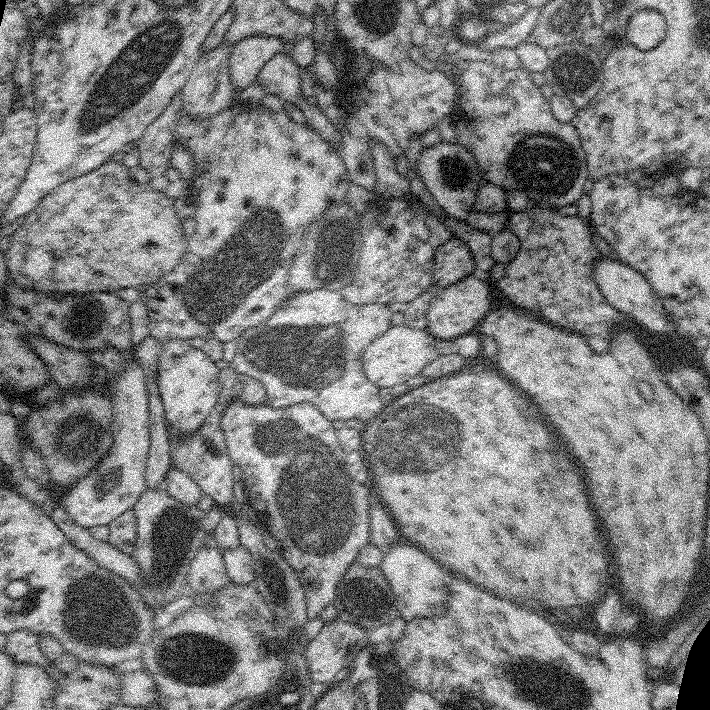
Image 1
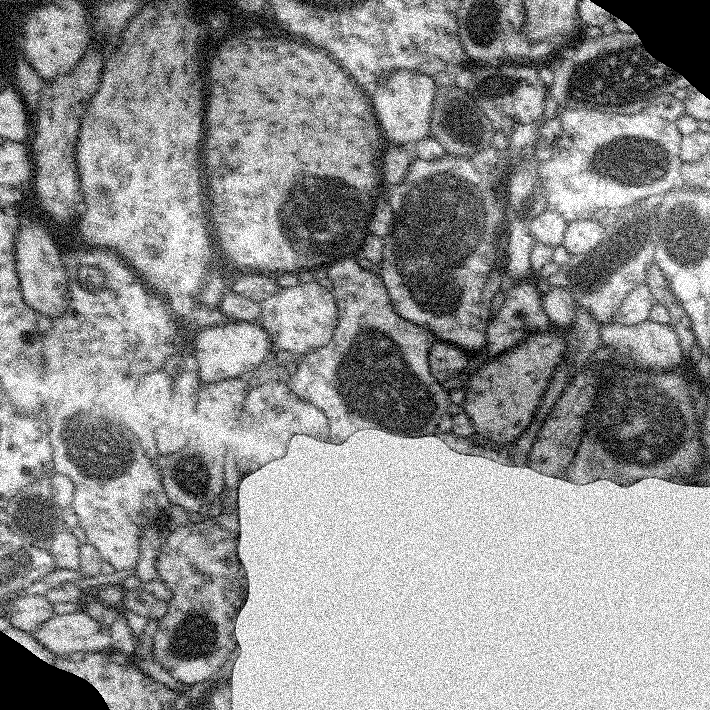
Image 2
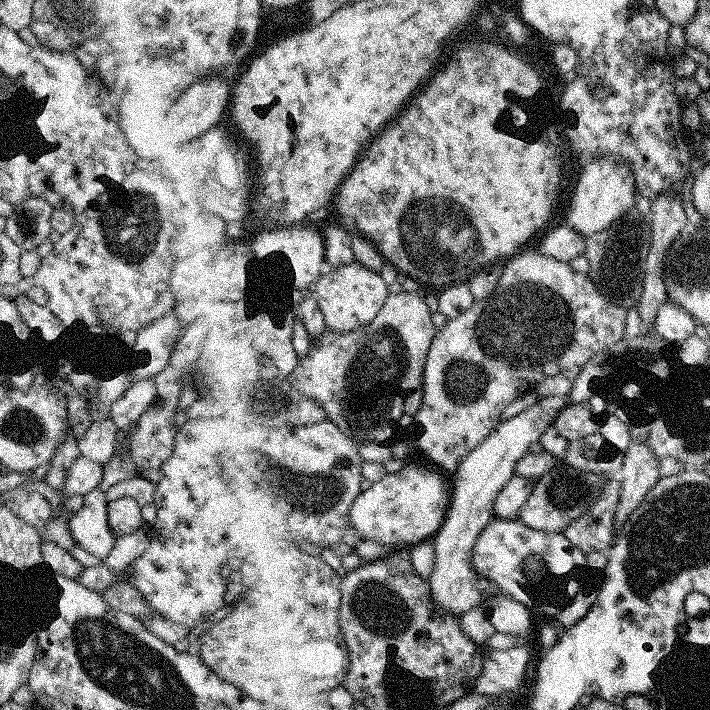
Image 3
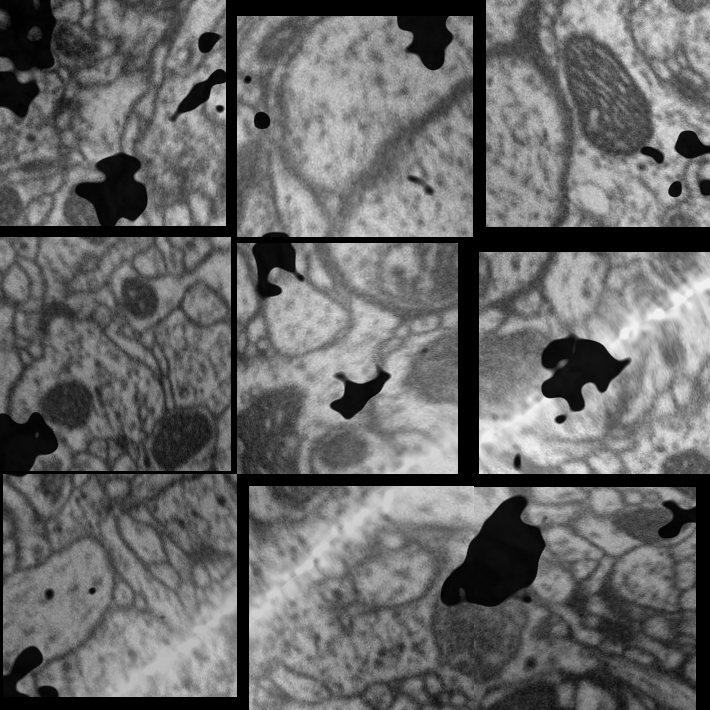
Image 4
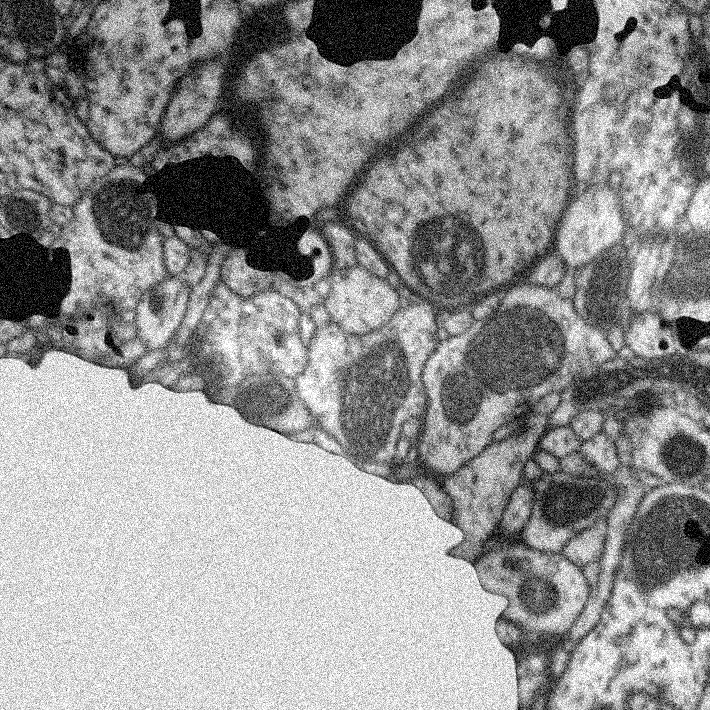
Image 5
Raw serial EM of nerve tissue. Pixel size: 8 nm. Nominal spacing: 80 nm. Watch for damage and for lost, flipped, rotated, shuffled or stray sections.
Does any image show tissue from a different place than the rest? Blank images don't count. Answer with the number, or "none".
none

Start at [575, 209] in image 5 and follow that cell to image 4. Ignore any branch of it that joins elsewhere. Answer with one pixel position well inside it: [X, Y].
[574, 278]

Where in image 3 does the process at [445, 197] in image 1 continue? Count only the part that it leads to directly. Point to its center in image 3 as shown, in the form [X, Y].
[155, 346]

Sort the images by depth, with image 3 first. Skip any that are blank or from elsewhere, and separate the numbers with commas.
3, 5, 1, 2, 4

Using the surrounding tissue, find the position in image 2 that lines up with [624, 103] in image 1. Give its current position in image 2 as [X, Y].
[3, 466]

